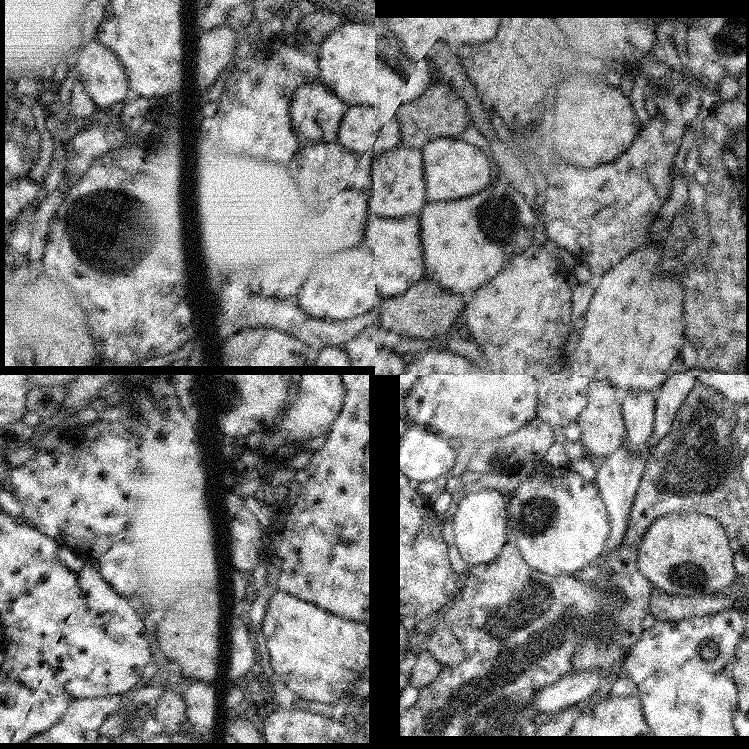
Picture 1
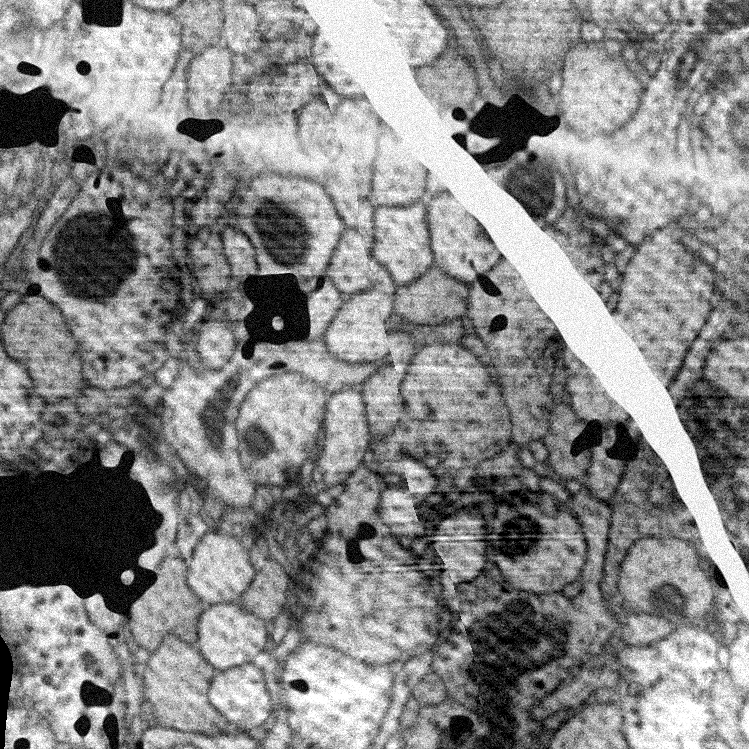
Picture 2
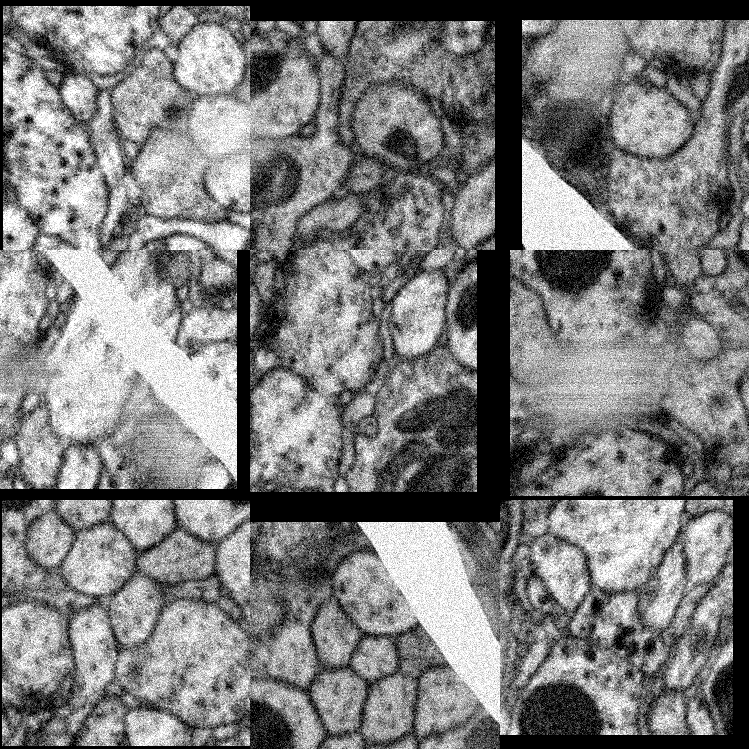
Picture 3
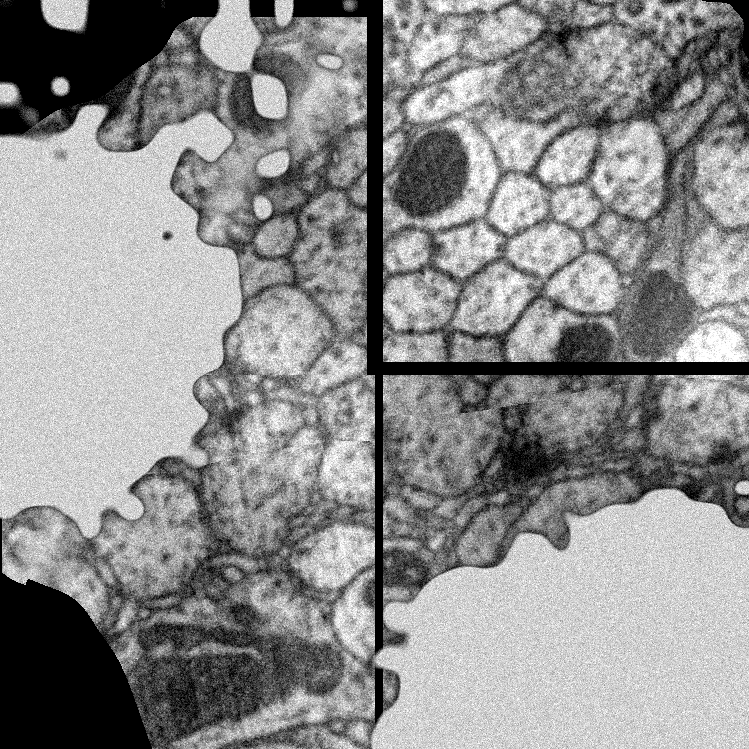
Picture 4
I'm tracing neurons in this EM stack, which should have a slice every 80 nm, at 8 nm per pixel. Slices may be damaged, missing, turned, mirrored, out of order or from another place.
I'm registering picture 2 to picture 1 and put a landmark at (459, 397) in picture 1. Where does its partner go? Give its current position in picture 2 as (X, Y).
(431, 422)

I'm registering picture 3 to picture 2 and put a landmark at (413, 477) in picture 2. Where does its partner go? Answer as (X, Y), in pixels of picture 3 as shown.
(165, 731)

